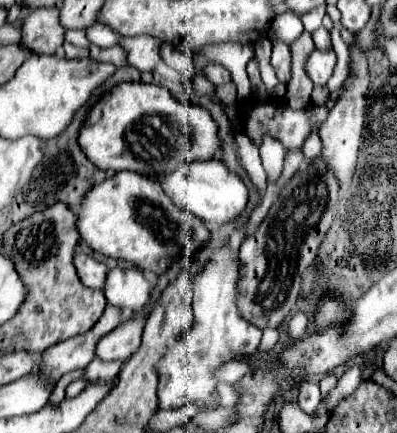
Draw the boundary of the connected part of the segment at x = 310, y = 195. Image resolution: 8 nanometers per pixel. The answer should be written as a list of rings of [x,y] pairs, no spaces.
[[[322,156],[304,164],[304,168],[290,178],[290,184],[284,186],[284,190],[280,192],[278,200],[270,208],[260,228],[250,238],[246,238],[240,246],[238,258],[242,262],[242,268],[240,268],[240,282],[238,282],[238,312],[244,316],[246,322],[264,330],[264,328],[278,328],[290,316],[302,288],[302,276],[312,266],[318,246],[322,244],[324,236],[328,234],[334,222],[338,202],[340,202],[340,184],[334,172],[326,168],[326,160],[322,160]]]

